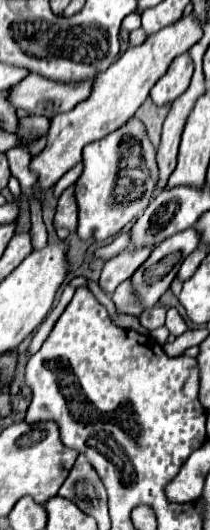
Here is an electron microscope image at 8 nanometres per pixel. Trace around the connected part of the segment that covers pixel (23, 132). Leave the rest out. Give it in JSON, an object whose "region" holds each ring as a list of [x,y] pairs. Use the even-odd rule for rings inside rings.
{"region":[[[30,115],[26,119],[20,119],[20,127],[18,127],[18,137],[24,139],[34,139],[34,137],[42,137],[48,131],[48,119],[46,117],[38,117],[38,115]]]}

